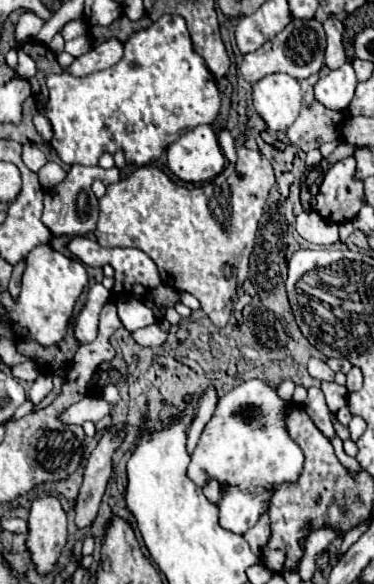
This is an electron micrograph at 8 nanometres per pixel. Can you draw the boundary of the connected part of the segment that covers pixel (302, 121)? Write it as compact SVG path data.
M324 66L318 74L302 80L302 92L304 92L302 110L300 110L300 116L296 118L296 122L286 132L288 140L304 152L316 150L324 142L340 140L340 130L338 130L338 124L342 122L340 112L322 106L314 98L314 84L320 78L324 78L328 72L330 70Z

